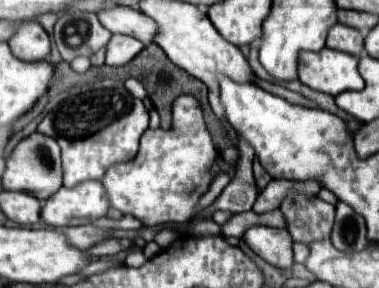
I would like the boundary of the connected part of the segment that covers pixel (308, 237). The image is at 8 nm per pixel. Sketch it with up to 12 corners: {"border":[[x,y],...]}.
{"border":[[293,193],[281,203],[287,231],[309,245],[331,237],[335,207]]}

